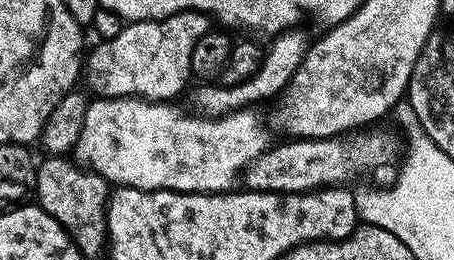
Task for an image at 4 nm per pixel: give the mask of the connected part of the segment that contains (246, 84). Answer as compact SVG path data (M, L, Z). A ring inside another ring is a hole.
M295 27L285 29L282 33L277 34L271 40L274 42L271 43L270 49L268 45L268 48L263 52L262 62L256 71L256 75L252 75L240 83L235 85L223 85L221 83L195 84L195 89L193 86L188 93L188 98L190 97L191 103L194 104L193 112L204 117L223 117L241 109L258 107L261 101L268 100L267 102L269 102L271 99L277 98L292 79L292 75L296 75L300 63L306 58L306 50L312 44L312 37L309 37L304 30L305 28Z

